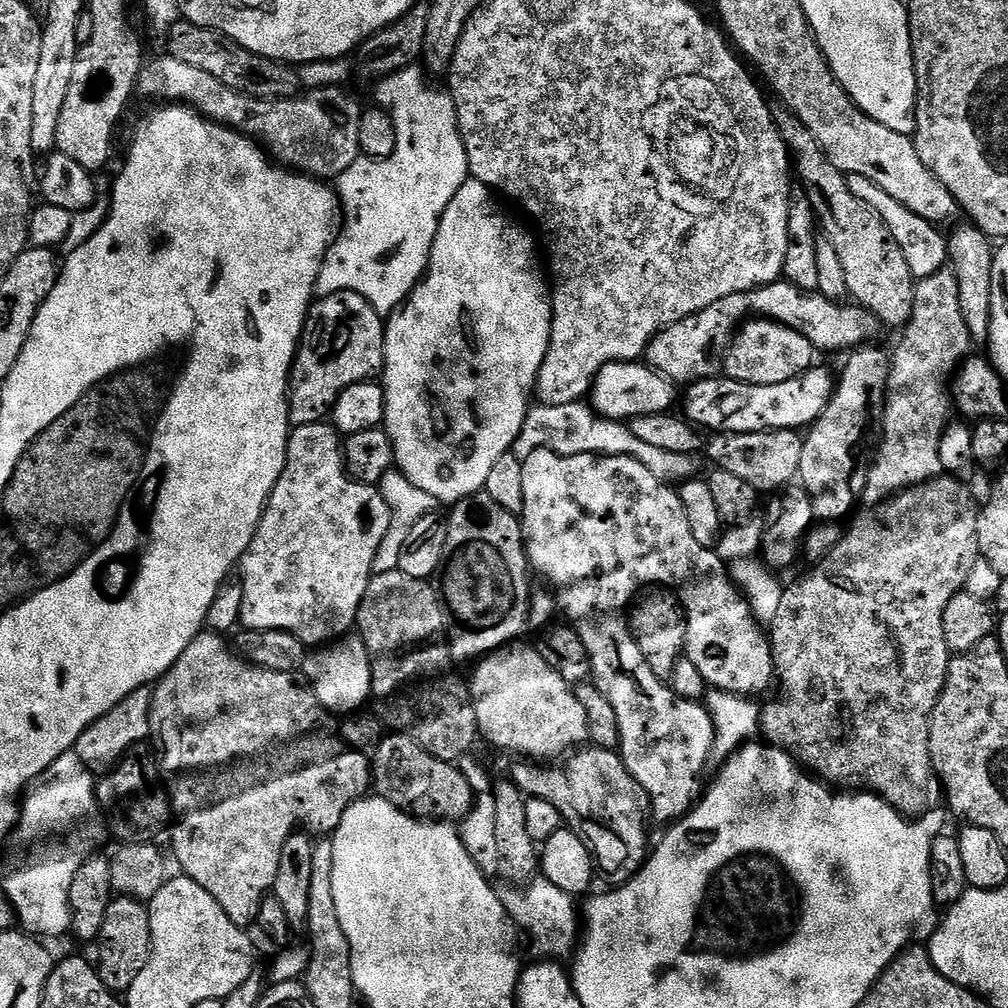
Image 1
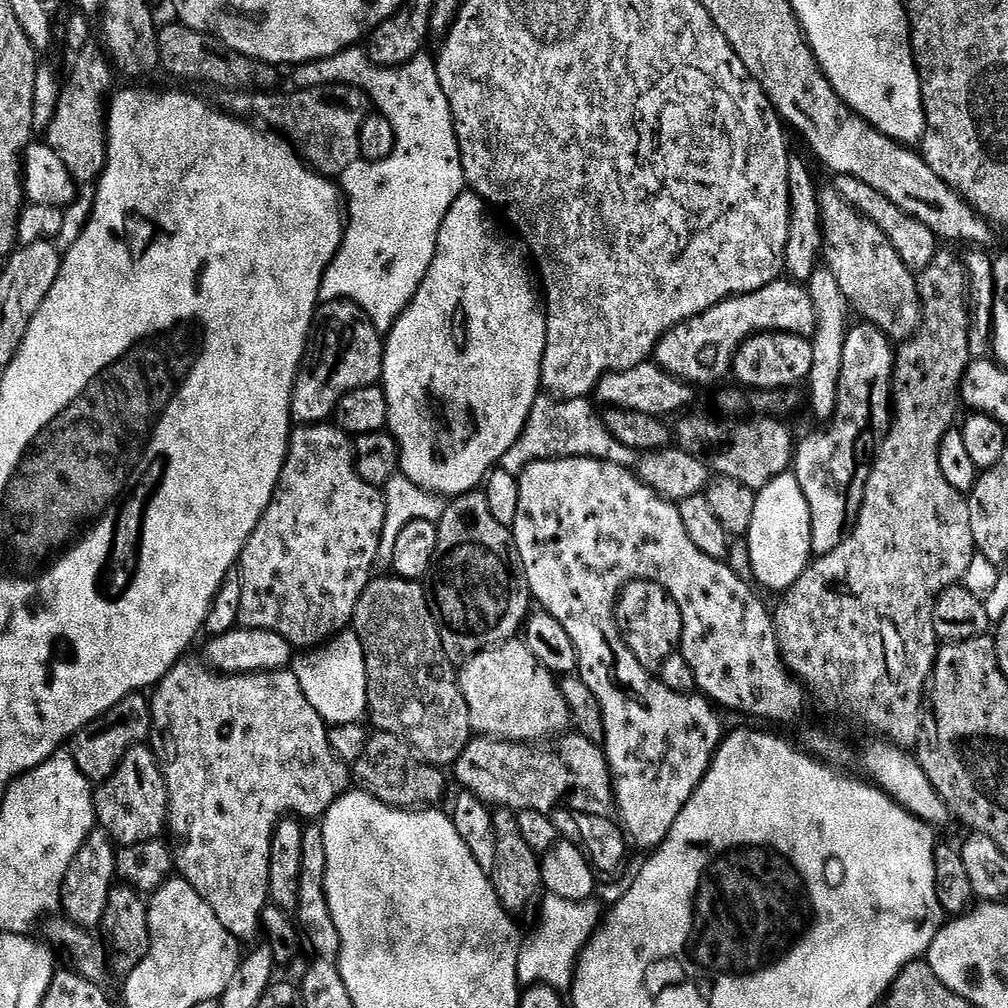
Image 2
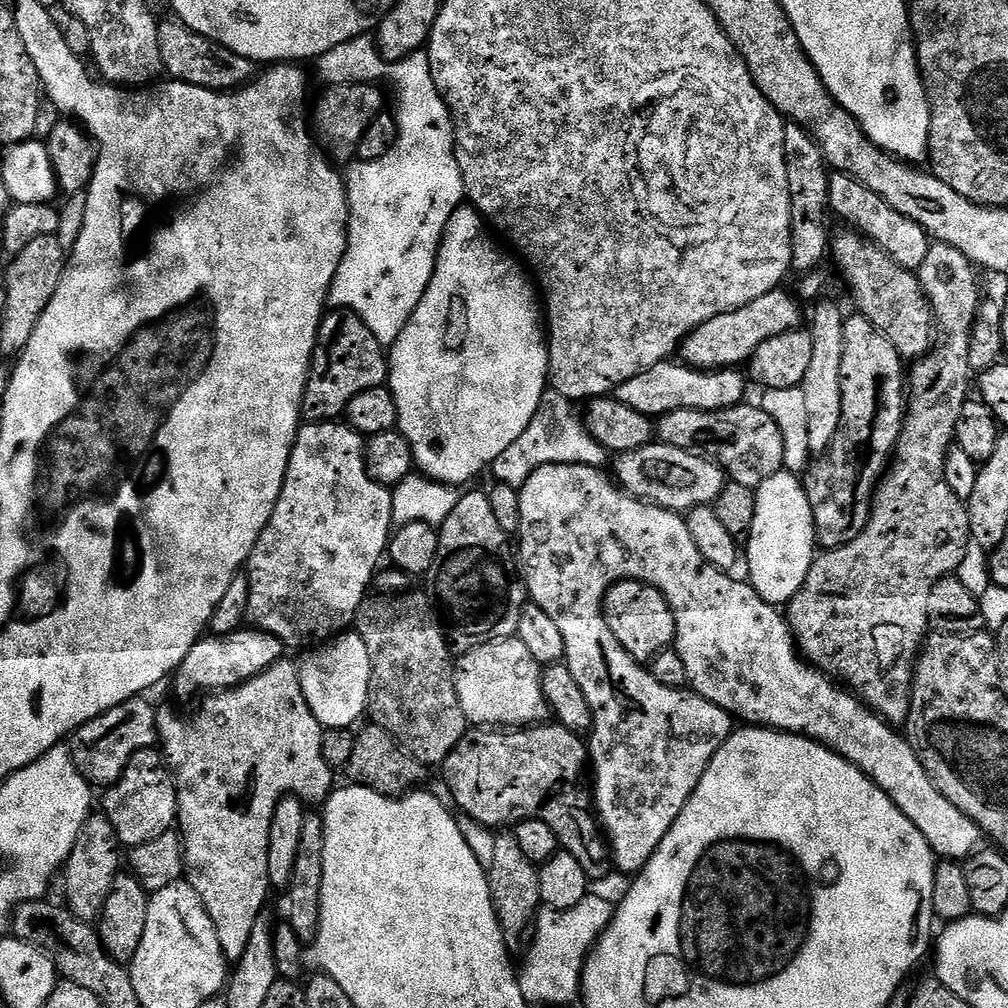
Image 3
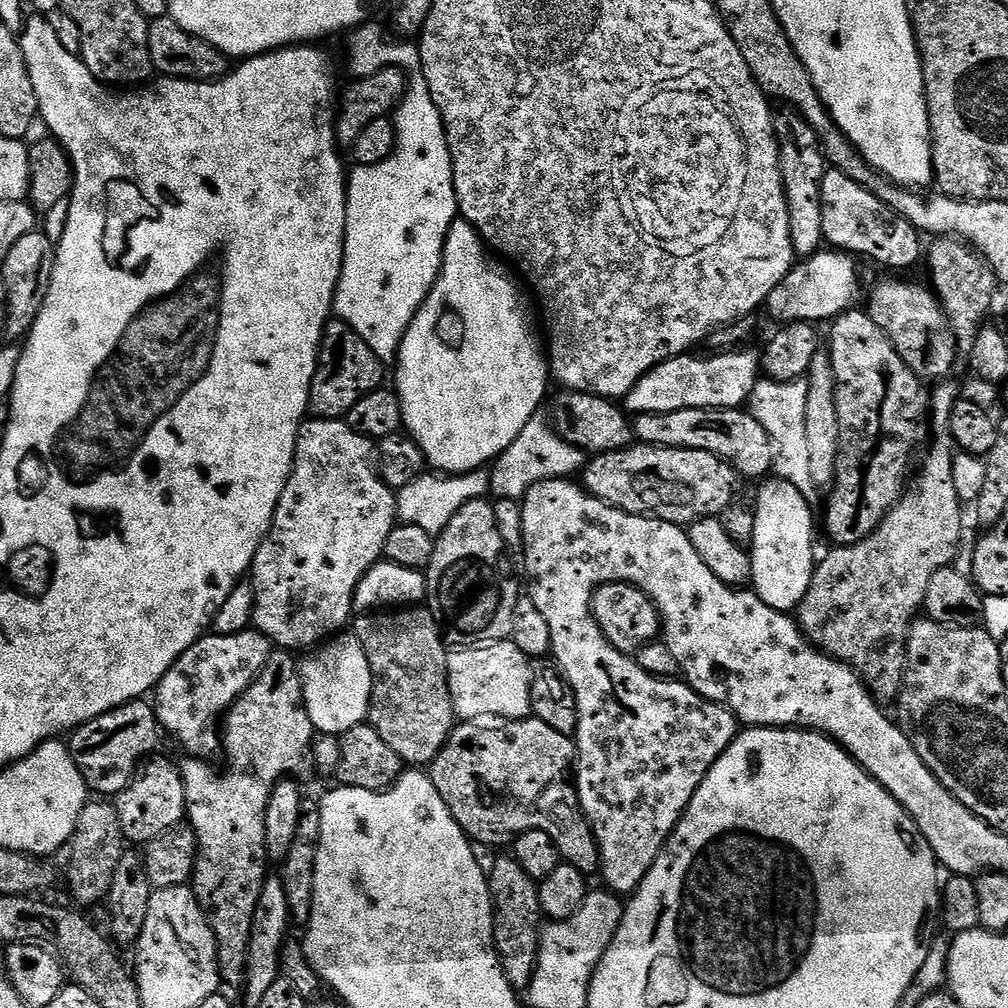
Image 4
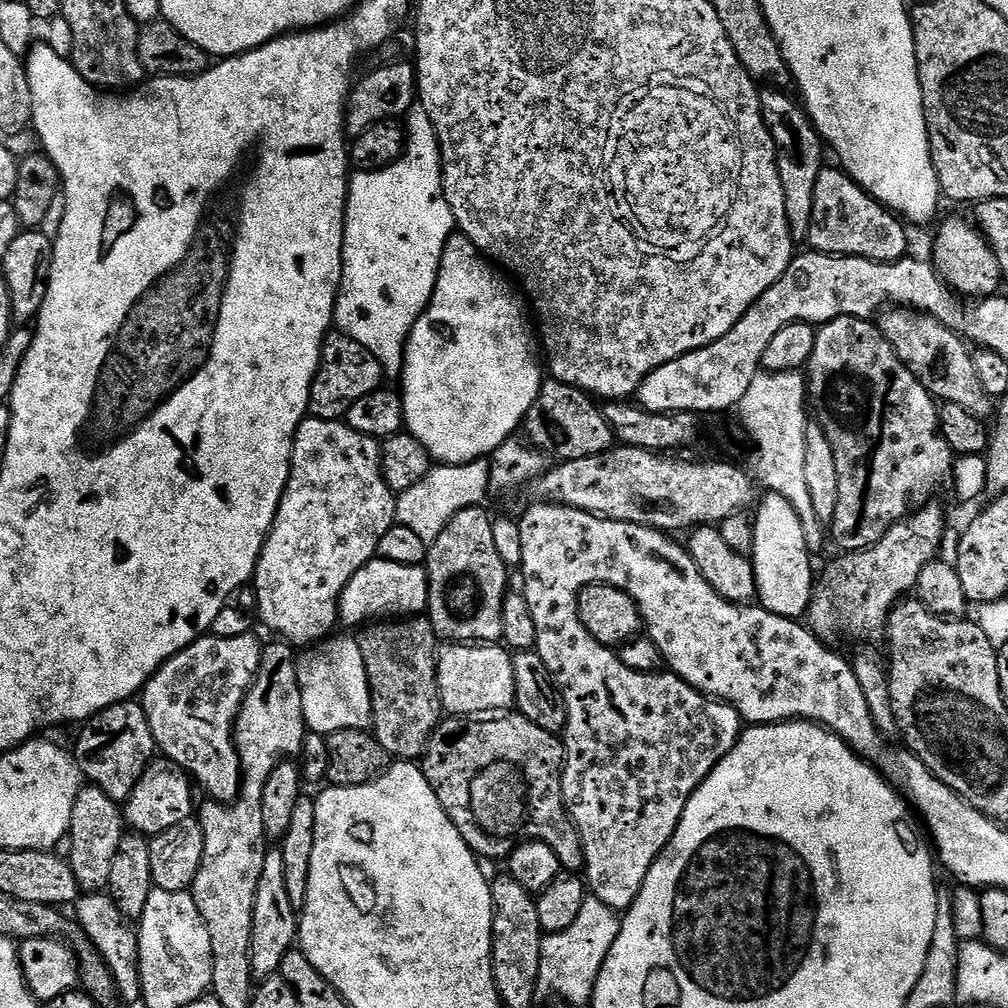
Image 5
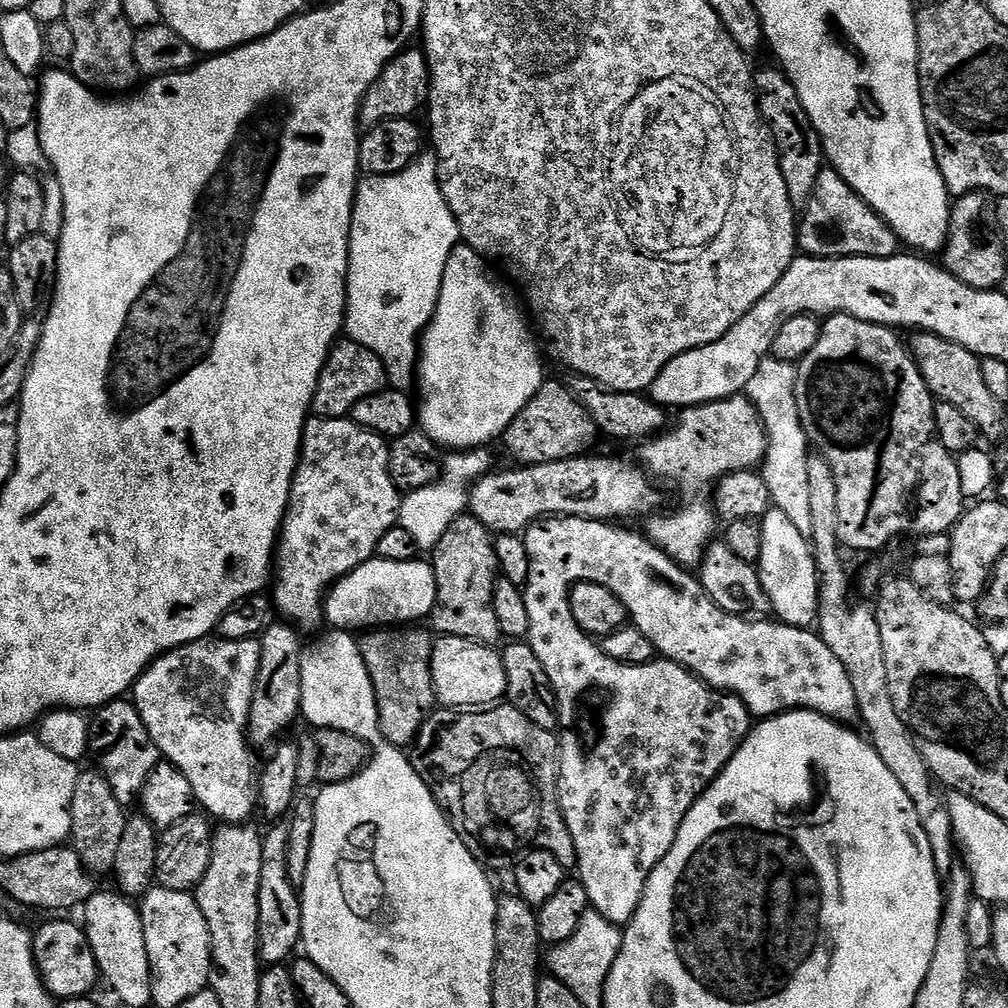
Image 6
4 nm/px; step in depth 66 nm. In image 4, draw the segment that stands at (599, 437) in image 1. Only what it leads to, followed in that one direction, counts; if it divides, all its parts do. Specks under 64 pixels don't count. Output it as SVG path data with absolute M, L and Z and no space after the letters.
M539 411L522 428L518 438L507 447L507 450L492 462L489 491L495 499L517 501L523 499L525 493L540 481L569 479L583 471L587 461L587 453L561 438L547 415Z

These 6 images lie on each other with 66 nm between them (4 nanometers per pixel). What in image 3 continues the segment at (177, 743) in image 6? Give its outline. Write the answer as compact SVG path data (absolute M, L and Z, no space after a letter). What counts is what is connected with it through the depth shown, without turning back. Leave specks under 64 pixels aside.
M245 626L239 632L225 636L205 635L186 654L174 673L176 692L184 700L192 700L199 694L223 692L226 688L237 688L239 684L252 680L270 665L276 664L285 655L286 645L269 632L262 632L252 626Z

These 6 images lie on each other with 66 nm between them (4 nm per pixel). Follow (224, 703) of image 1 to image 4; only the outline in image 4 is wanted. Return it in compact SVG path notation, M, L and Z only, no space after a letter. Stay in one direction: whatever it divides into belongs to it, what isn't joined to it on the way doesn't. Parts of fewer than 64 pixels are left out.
M288 650L273 651L267 668L257 676L249 688L235 697L222 720L222 752L228 755L228 769L215 772L204 758L184 758L178 767L186 790L187 823L196 831L200 843L200 855L196 858L196 870L190 887L196 894L200 909L208 918L208 924L216 939L216 965L220 967L220 979L225 985L243 985L244 971L248 969L248 943L254 922L254 906L258 906L258 894L269 875L270 861L266 854L266 802L279 780L313 775L312 745L314 729L310 714L304 705L304 691L300 681L300 665L297 657Z

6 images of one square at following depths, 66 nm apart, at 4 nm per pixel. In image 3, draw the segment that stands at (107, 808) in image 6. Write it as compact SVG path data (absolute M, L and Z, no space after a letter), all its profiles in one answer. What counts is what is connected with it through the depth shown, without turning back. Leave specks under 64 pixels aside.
M102 814L89 816L62 868L64 896L68 899L65 900L66 906L79 920L99 921L100 911L106 906L106 898L110 898L112 893L114 878L121 875L119 864L122 864L122 845L114 826L110 826Z

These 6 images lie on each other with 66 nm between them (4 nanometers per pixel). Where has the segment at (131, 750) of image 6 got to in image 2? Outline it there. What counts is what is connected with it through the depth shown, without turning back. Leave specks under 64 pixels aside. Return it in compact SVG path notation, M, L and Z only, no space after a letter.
M133 694L118 702L105 716L90 722L70 741L70 751L80 773L91 782L109 780L118 770L126 750L147 741L153 735L152 706L143 695Z

